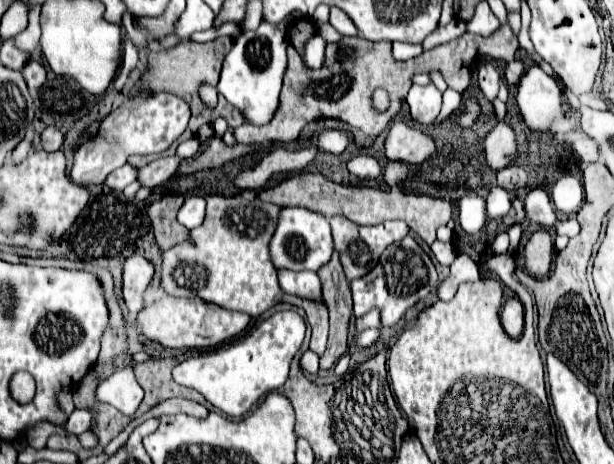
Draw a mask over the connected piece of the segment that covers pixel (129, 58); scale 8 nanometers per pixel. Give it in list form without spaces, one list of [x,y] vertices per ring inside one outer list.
[[[125,37],[125,39],[123,39],[123,63],[121,63],[121,69],[119,69],[117,79],[113,81],[115,89],[121,89],[121,87],[123,87],[123,83],[127,81],[129,71],[131,71],[133,67],[137,67],[137,63],[139,63],[137,49],[135,49],[135,47],[133,47],[133,43],[129,41],[129,37]]]

